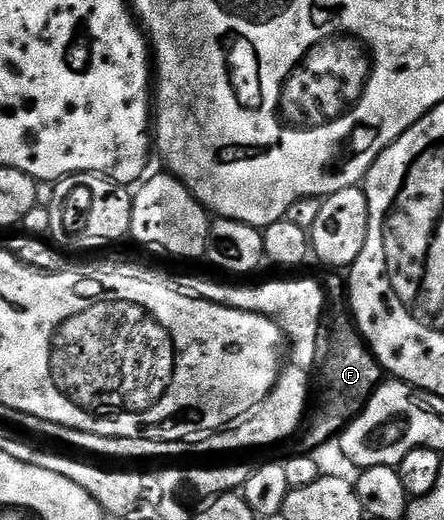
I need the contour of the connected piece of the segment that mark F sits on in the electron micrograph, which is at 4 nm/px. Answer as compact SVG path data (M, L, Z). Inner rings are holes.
M326 273L330 275L321 276L320 282L326 288L326 313L324 316L324 330L322 332L321 342L324 344L324 350L320 355L320 364L322 368L316 373L316 395L318 391L318 400L316 398L312 403L312 414L309 416L308 425L310 428L301 432L297 450L302 453L317 452L317 447L322 447L330 438L341 436L342 430L357 417L364 409L364 405L370 399L370 394L377 389L378 384L383 382L384 372L378 360L375 359L366 342L362 340L362 335L358 328L354 326L353 318L348 310L348 291L344 286L344 279L338 273Z

